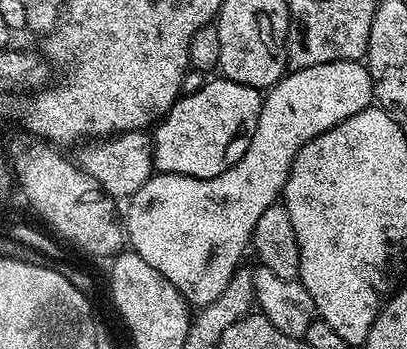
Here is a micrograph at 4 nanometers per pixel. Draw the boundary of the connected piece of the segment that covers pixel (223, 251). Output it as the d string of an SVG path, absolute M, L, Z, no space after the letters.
M356 59L327 61L307 69L290 70L264 92L255 137L251 137L247 153L243 153L227 173L219 173L219 177L210 179L155 173L131 196L127 203L129 212L123 215L128 246L143 257L151 269L159 269L159 273L179 289L186 303L197 309L207 306L223 293L223 289L227 289L227 281L231 281L238 267L242 266L241 254L250 246L255 221L259 221L262 213L282 198L293 158L299 149L327 129L347 121L347 117L366 111L373 102L373 82L364 62Z

